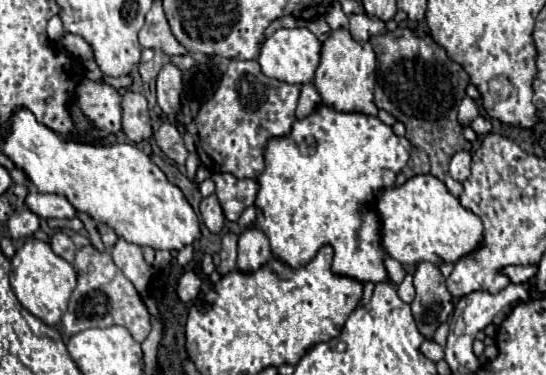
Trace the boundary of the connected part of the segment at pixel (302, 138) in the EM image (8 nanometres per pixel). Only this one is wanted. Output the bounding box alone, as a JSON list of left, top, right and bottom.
[256,104,410,282]

